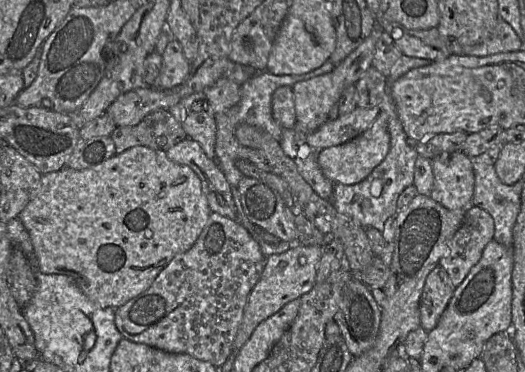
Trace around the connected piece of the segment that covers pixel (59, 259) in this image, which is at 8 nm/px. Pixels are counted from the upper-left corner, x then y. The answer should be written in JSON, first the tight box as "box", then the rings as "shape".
{"box":[18,146,211,308],"shape":[[[134,146],[114,155],[97,168],[75,170],[63,167],[58,171],[43,174],[39,187],[35,190],[26,207],[20,212],[18,218],[30,236],[36,254],[37,270],[44,274],[68,275],[73,278],[80,290],[96,305],[102,308],[118,308],[147,290],[174,256],[186,252],[195,244],[211,212],[207,197],[202,191],[200,178],[190,166],[170,160],[162,150]]]}

